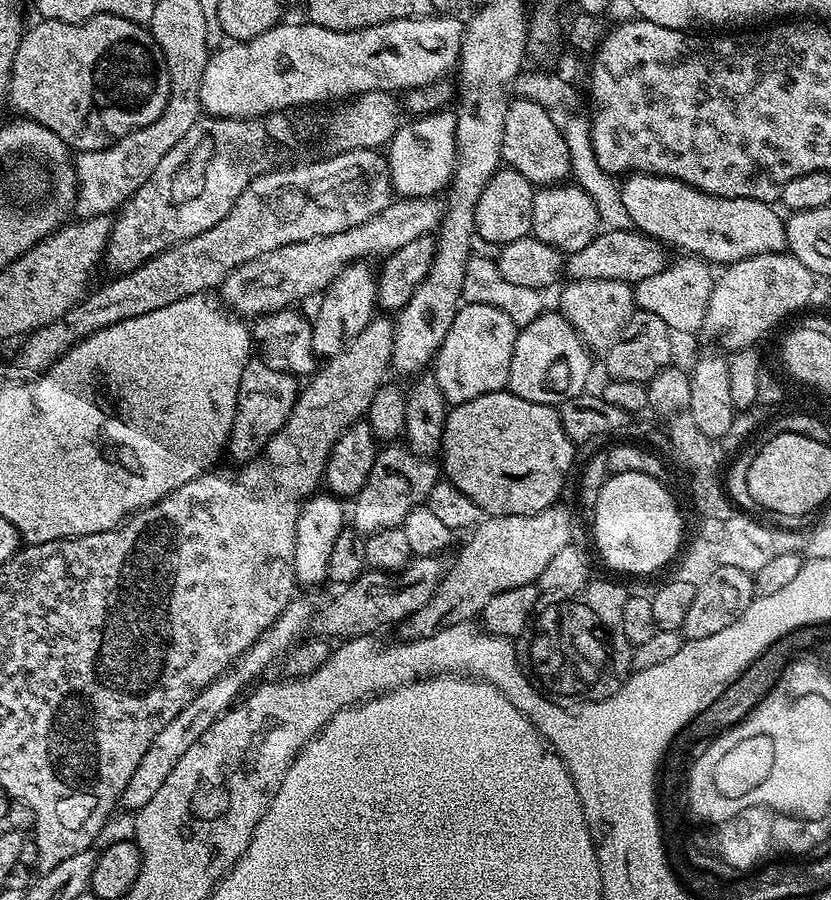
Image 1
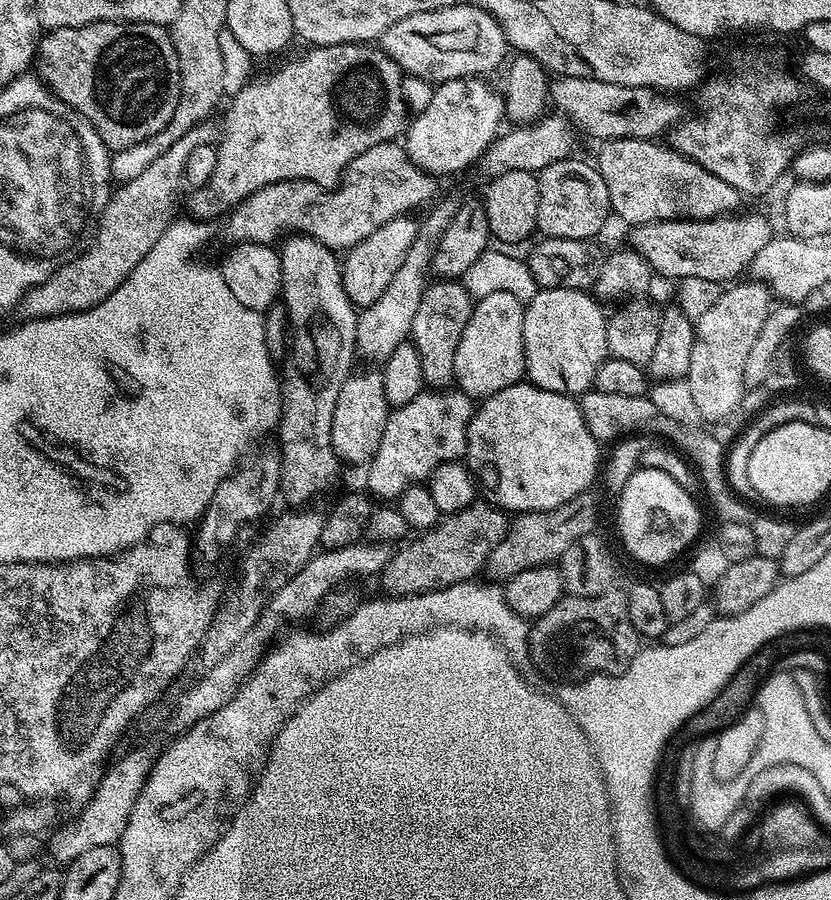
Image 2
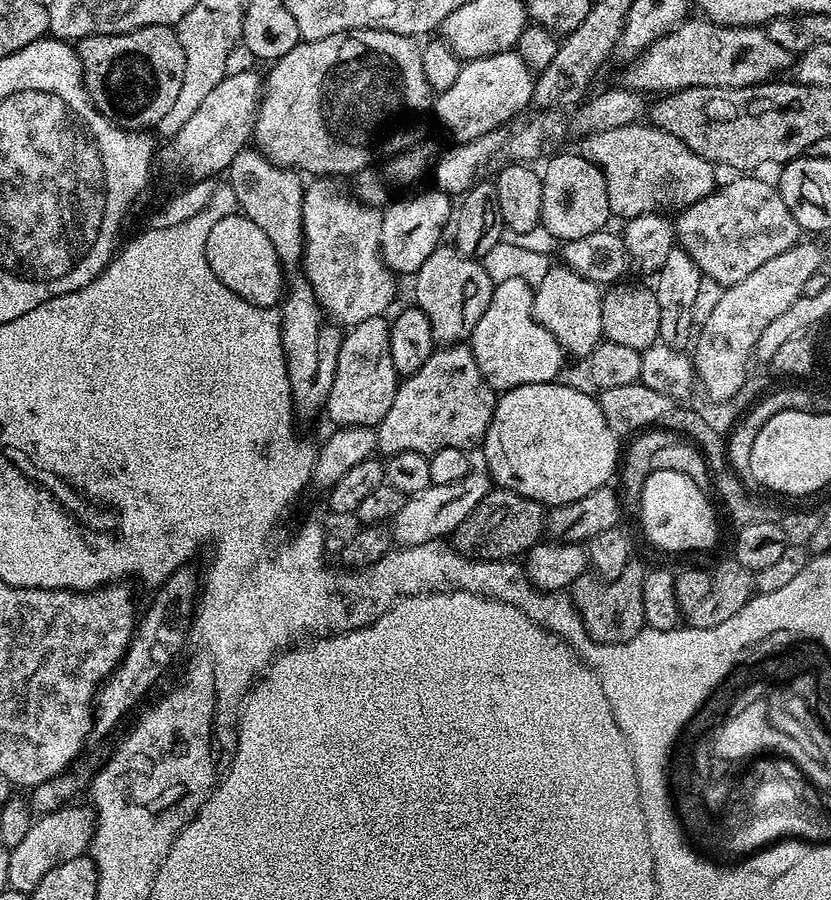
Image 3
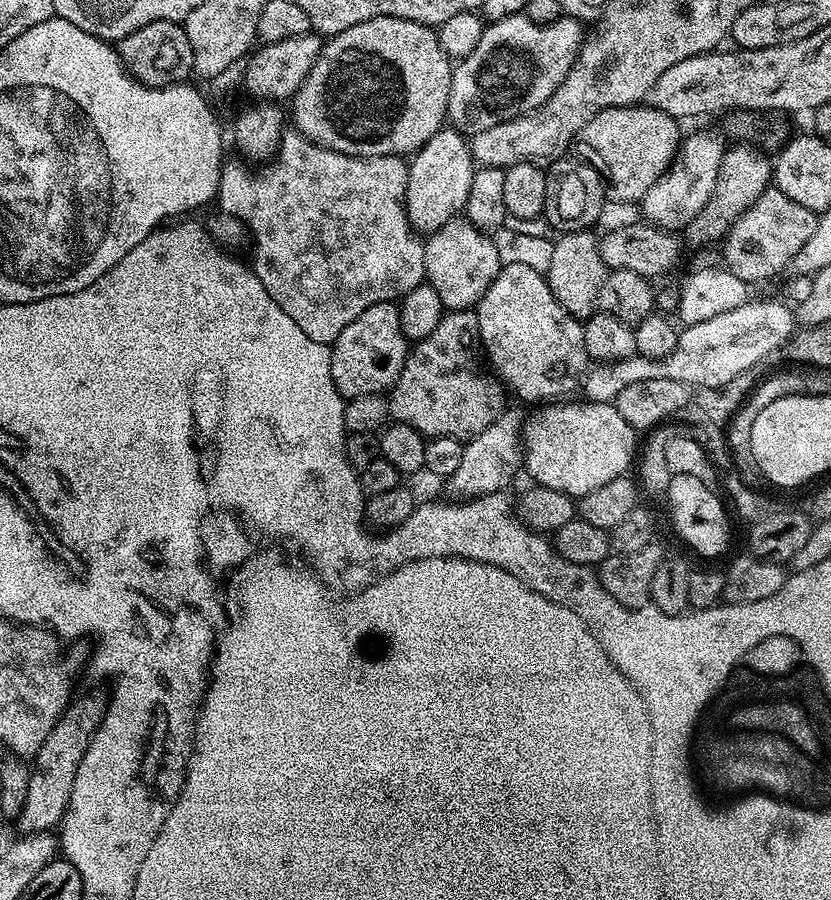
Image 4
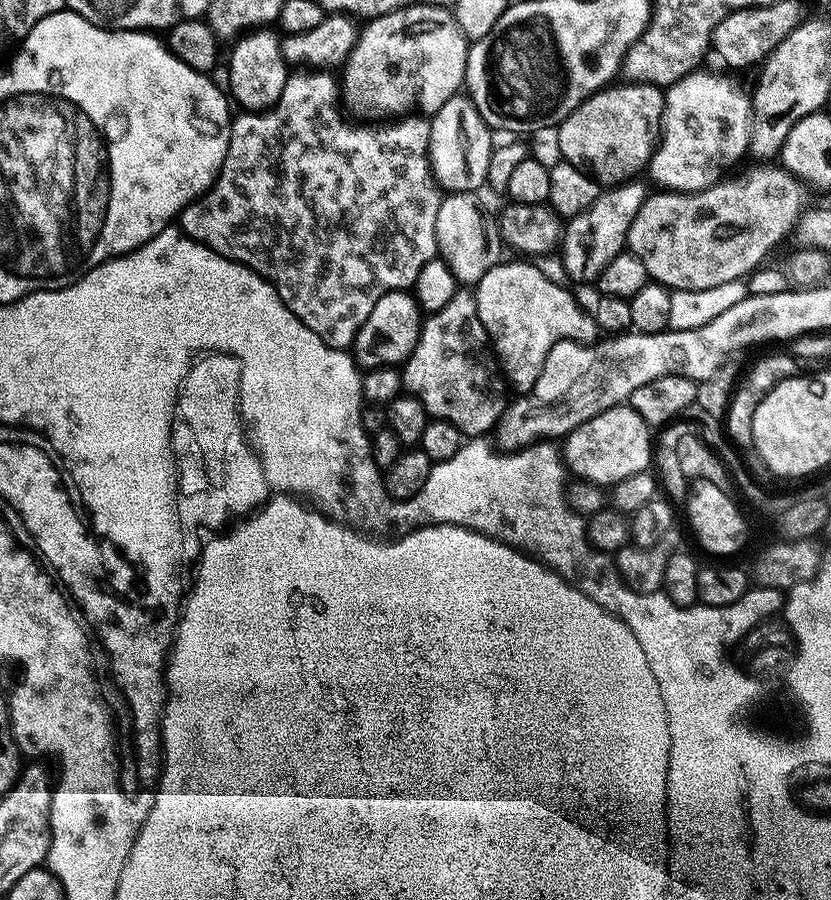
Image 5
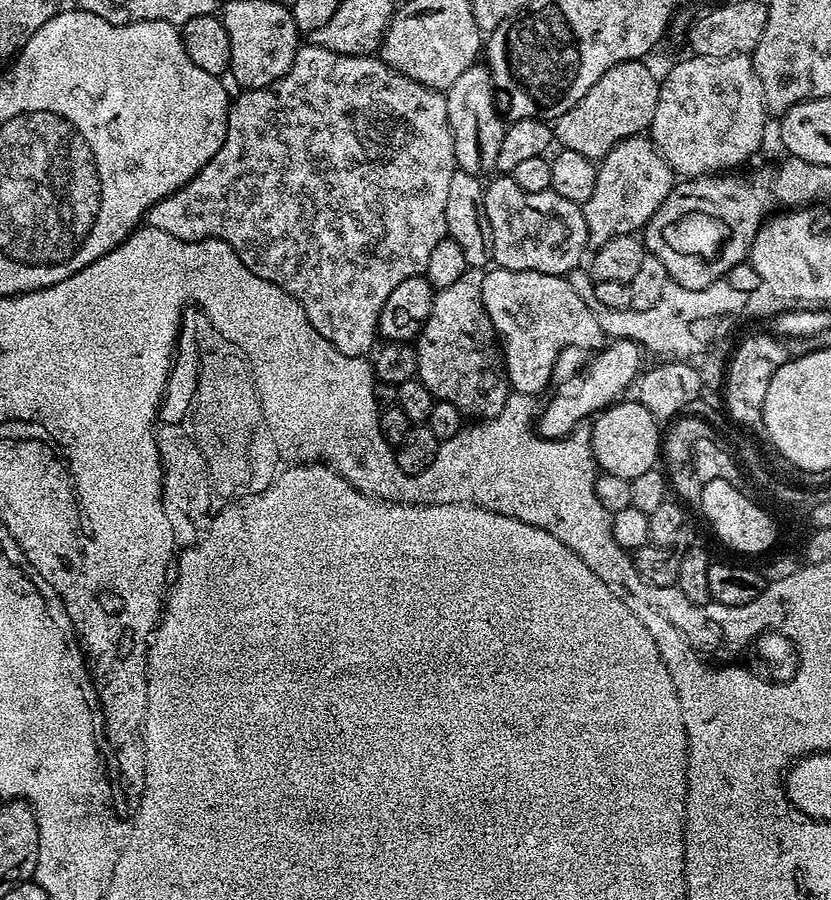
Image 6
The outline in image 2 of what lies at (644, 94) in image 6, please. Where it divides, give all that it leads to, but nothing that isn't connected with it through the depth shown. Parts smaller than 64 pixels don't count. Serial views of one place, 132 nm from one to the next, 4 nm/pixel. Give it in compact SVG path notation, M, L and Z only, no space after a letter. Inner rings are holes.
M606 140L599 145L600 153L594 157L594 163L600 169L606 182L606 190L610 194L612 212L620 215L628 226L654 222L655 220L713 220L715 216L732 214L737 211L736 203L742 200L741 193L722 182L722 178L710 174L698 162L678 154L667 143L656 140Z

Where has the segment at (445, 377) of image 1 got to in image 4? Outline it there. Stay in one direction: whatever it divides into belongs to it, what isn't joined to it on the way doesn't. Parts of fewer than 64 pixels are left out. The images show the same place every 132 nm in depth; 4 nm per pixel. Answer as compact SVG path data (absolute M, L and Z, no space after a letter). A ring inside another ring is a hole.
M503 265L474 311L478 318L480 342L486 353L487 363L511 395L513 392L520 400L548 402L553 398L563 397L560 395L570 391L575 384L577 387L578 378L585 375L590 361L586 354L583 323L569 314L560 305L558 298L554 298L545 273L530 270L530 266ZM560 367L568 368L568 372L556 372Z

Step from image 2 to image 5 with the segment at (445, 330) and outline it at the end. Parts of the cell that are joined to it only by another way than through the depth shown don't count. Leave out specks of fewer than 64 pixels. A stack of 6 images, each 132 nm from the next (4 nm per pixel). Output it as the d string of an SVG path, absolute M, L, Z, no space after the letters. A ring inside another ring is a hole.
M454 192L445 195L438 206L438 214L434 218L434 234L436 235L436 251L439 259L446 262L450 274L454 274L457 285L474 286L495 264L501 263L500 225L484 213L480 205L479 195L473 192Z

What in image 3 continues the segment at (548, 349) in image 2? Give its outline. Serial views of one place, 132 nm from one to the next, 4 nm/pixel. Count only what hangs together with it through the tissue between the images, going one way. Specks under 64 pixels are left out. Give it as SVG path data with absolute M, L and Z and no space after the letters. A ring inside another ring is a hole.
M552 266L546 278L534 286L532 313L541 326L554 334L554 338L569 357L587 358L600 345L604 335L601 285L582 278L582 274L563 266Z

